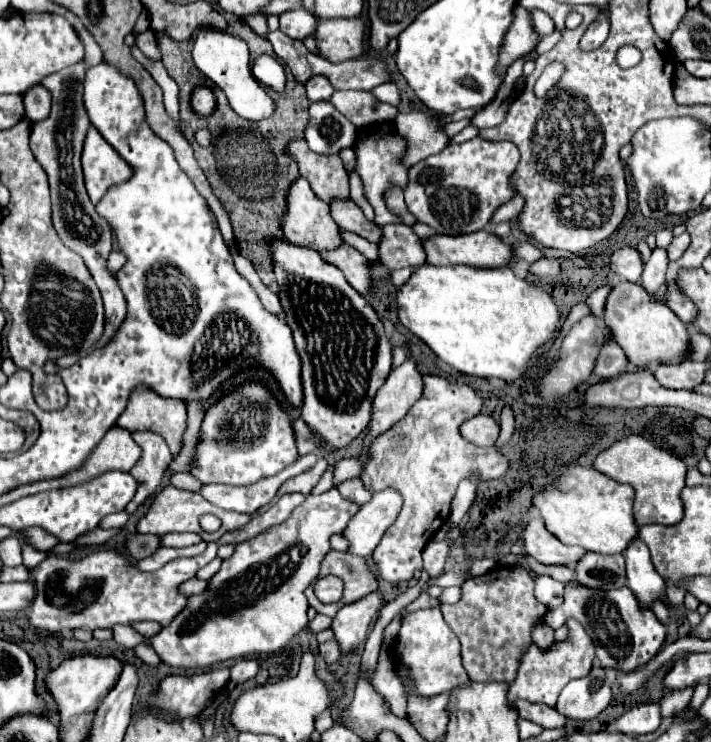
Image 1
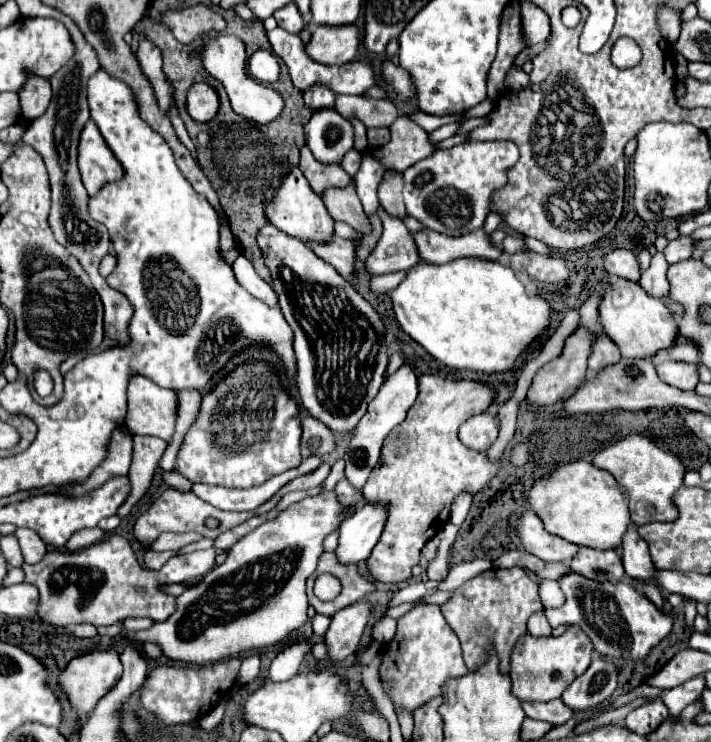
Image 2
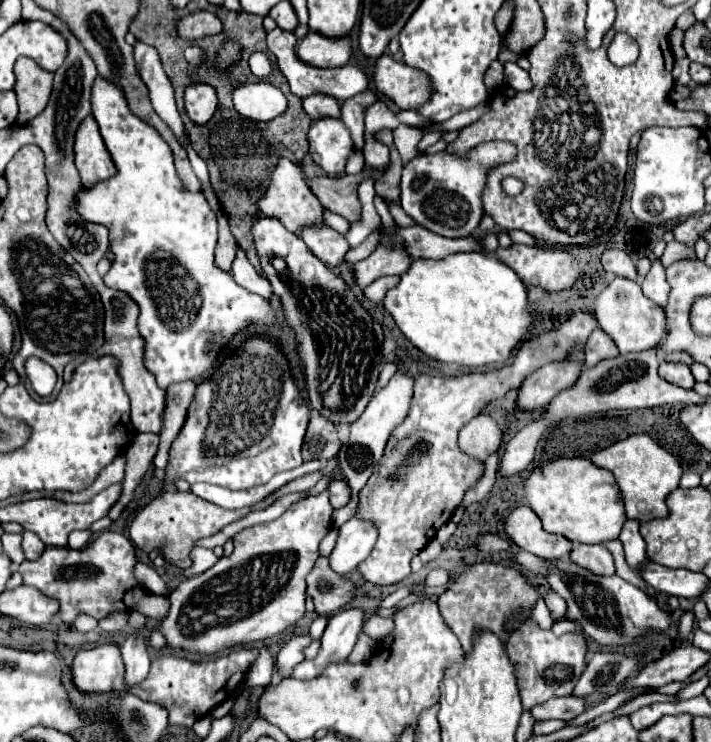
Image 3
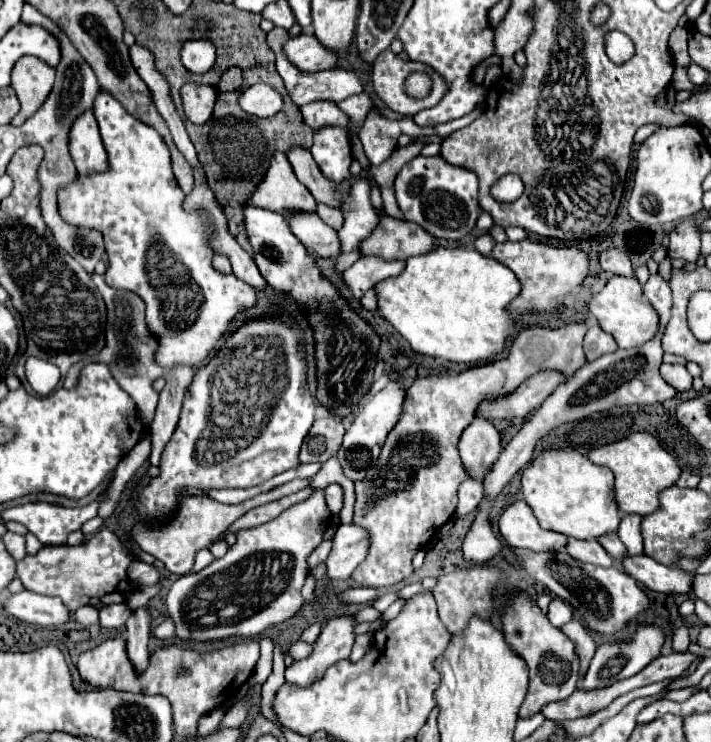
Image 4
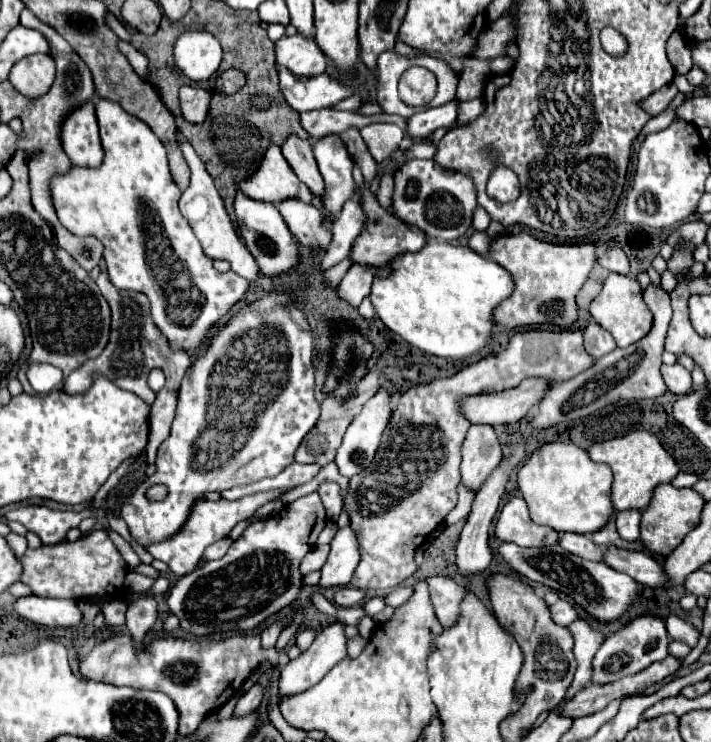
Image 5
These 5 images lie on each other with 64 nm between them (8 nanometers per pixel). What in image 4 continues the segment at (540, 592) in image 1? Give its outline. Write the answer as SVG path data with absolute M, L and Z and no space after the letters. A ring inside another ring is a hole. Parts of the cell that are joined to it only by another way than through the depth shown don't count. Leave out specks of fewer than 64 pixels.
M558 596L552 598L550 602L550 608L548 608L548 620L554 624L554 626L562 626L566 624L568 620L572 620L572 608Z

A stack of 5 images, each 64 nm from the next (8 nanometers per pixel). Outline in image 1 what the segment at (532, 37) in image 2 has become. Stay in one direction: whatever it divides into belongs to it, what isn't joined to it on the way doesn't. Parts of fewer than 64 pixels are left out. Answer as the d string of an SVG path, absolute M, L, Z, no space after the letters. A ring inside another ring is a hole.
M530 10L530 14L532 14L534 30L538 30L540 36L548 36L548 34L552 34L552 32L556 30L554 22L552 22L552 20L542 12L542 10Z

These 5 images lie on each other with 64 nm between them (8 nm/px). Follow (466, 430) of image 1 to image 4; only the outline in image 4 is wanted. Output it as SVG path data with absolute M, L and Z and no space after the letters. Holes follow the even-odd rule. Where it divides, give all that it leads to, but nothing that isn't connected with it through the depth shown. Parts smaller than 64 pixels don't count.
M476 416L472 424L462 432L458 450L464 466L472 478L480 478L488 466L492 466L502 452L500 432L486 418Z

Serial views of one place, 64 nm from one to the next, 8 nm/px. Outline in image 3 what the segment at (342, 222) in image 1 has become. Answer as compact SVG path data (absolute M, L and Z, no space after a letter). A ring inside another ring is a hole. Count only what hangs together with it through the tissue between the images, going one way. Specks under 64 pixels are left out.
M360 174L356 176L346 176L340 180L328 180L322 178L322 182L310 182L308 186L312 186L312 192L318 196L318 200L322 202L322 206L334 214L340 214L342 218L346 218L348 222L358 222L360 220L360 202L358 202L358 182L360 182Z

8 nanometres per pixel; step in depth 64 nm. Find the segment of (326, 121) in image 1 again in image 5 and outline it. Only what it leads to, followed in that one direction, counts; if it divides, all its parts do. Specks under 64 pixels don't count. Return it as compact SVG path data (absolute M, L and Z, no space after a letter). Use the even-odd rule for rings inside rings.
M328 134L316 140L314 158L326 182L326 198L322 202L326 210L330 210L336 216L338 210L342 208L342 202L350 198L350 190L354 190L354 178L352 178L354 162L338 134Z

